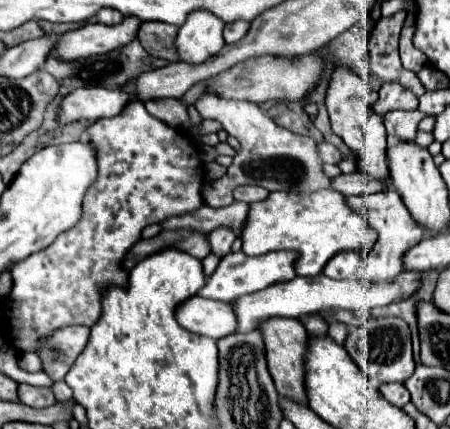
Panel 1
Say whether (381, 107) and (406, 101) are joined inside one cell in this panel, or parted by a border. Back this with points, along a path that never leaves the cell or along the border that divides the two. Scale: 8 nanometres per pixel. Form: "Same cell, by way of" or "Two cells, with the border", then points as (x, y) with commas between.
Same cell, by way of (393, 105)

